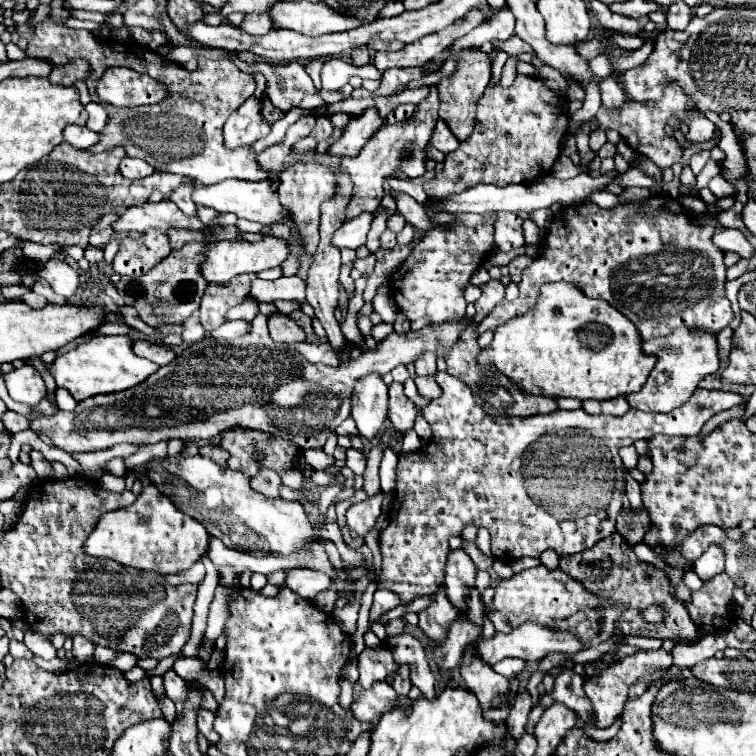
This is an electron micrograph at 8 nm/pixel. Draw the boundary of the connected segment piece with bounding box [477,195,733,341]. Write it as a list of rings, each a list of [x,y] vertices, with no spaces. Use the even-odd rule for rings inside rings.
[[[659,195],[659,197],[651,197],[651,199],[643,201],[643,203],[623,203],[623,205],[617,205],[617,207],[613,207],[613,209],[601,209],[599,205],[595,205],[595,203],[591,203],[591,201],[585,201],[585,203],[581,203],[581,205],[567,207],[567,209],[563,209],[559,215],[555,215],[555,219],[551,221],[551,225],[549,225],[549,229],[547,229],[547,233],[545,233],[545,241],[543,241],[543,243],[545,243],[545,249],[541,251],[541,255],[539,255],[529,267],[525,267],[523,279],[521,279],[521,283],[519,283],[519,297],[517,297],[515,301],[505,301],[505,303],[497,305],[497,307],[483,319],[483,323],[477,327],[477,333],[495,331],[499,325],[503,325],[503,323],[507,323],[507,321],[511,321],[511,319],[515,319],[515,317],[519,317],[519,315],[525,315],[527,311],[533,311],[533,307],[537,305],[539,287],[541,287],[543,283],[549,283],[549,281],[567,281],[567,283],[575,285],[577,289],[581,289],[581,291],[583,291],[587,297],[591,297],[591,299],[609,301],[611,307],[615,307],[617,311],[621,311],[625,317],[629,317],[629,319],[633,321],[633,325],[637,327],[637,331],[639,331],[639,335],[641,335],[643,341],[657,339],[657,337],[667,337],[667,335],[671,335],[677,327],[703,329],[703,331],[709,331],[709,333],[715,333],[715,335],[717,335],[723,327],[727,327],[727,325],[733,321],[731,303],[729,303],[729,299],[725,297],[725,271],[727,271],[727,267],[725,267],[725,263],[723,263],[723,251],[721,251],[719,247],[715,247],[713,241],[711,241],[711,235],[713,235],[713,231],[715,231],[717,225],[719,225],[717,221],[705,219],[705,223],[703,223],[701,227],[697,227],[697,223],[693,223],[693,219],[689,221],[689,217],[685,215],[685,209],[683,209],[677,201],[673,201],[673,199],[669,199],[669,197],[665,197],[665,201],[663,201],[661,195]],[[647,267],[683,267],[683,271],[681,271],[679,275],[663,275],[663,273],[651,273],[651,271],[647,271]]]

